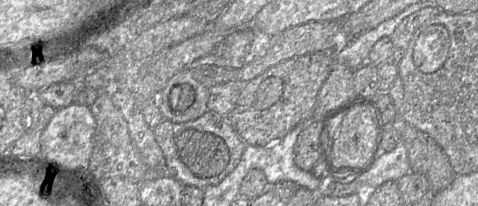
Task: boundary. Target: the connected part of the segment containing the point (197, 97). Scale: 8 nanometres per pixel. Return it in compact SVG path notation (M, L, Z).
M181 70L159 92L157 105L164 120L185 123L207 112L208 98L209 88L197 81L190 70Z

